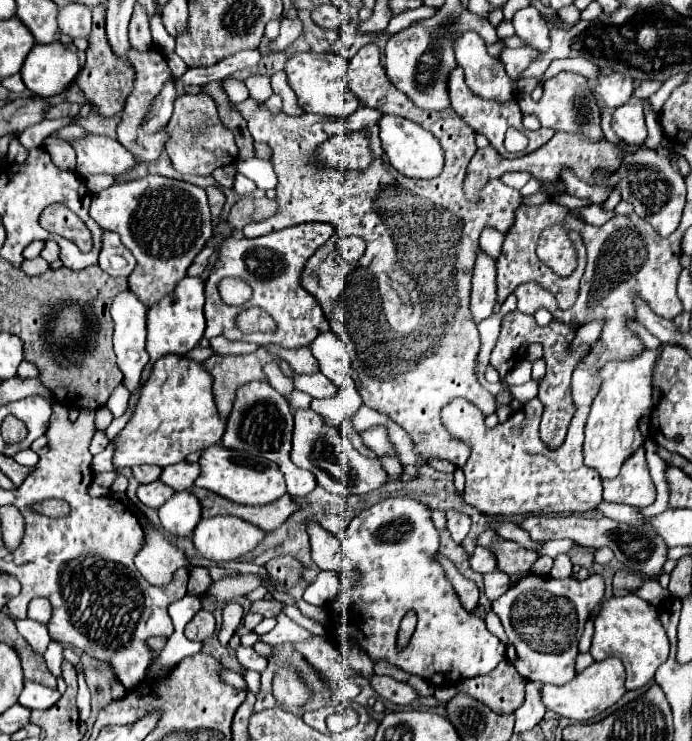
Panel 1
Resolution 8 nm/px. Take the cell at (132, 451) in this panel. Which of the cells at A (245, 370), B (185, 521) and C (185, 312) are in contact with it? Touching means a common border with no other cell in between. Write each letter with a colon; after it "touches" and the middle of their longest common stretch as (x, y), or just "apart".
A: touches (212, 391)
B: apart
C: touches (142, 388)

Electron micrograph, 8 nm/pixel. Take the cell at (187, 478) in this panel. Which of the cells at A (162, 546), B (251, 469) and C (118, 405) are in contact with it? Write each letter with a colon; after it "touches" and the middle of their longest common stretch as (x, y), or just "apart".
A: apart
B: touches (199, 474)
C: apart

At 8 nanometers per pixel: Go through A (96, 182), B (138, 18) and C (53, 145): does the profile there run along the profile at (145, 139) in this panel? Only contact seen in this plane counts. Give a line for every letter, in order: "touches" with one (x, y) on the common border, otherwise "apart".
A: apart
B: touches (141, 49)
C: apart

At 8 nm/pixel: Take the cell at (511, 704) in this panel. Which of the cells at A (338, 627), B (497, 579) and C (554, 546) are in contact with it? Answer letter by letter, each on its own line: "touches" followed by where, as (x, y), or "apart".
A: touches (480, 675)
B: apart
C: apart

